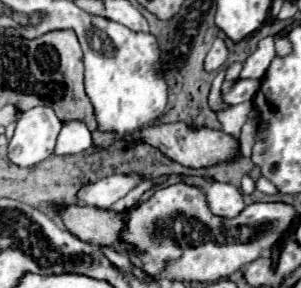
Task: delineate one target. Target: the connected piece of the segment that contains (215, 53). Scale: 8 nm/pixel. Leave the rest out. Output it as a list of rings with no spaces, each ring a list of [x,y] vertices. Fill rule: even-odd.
[[[216,38],[216,42],[212,44],[210,52],[206,54],[206,62],[204,62],[204,70],[206,72],[214,72],[218,70],[228,58],[228,50],[226,50],[226,44],[222,38]]]

